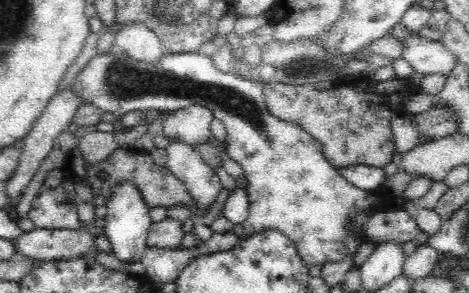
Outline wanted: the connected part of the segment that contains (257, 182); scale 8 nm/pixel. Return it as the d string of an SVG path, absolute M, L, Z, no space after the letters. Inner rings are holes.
M115 46L109 52L98 51L91 57L68 88L78 97L80 104L96 106L117 118L135 110L155 109L172 113L192 104L203 104L209 108L226 128L226 156L242 167L244 177L250 183L246 189L250 208L248 218L243 222L245 234L249 236L263 230L279 230L297 246L298 255L302 256L302 261L308 268L314 264L324 266L326 263L340 262L353 252L357 252L356 235L352 230L346 231L346 216L356 216L356 212L360 210L366 210L368 215L392 210L392 195L384 186L370 191L355 188L326 161L315 138L310 137L296 124L286 123L269 114L266 109L263 82L219 71L211 57L200 52L162 54L158 62L150 64L134 60Z

